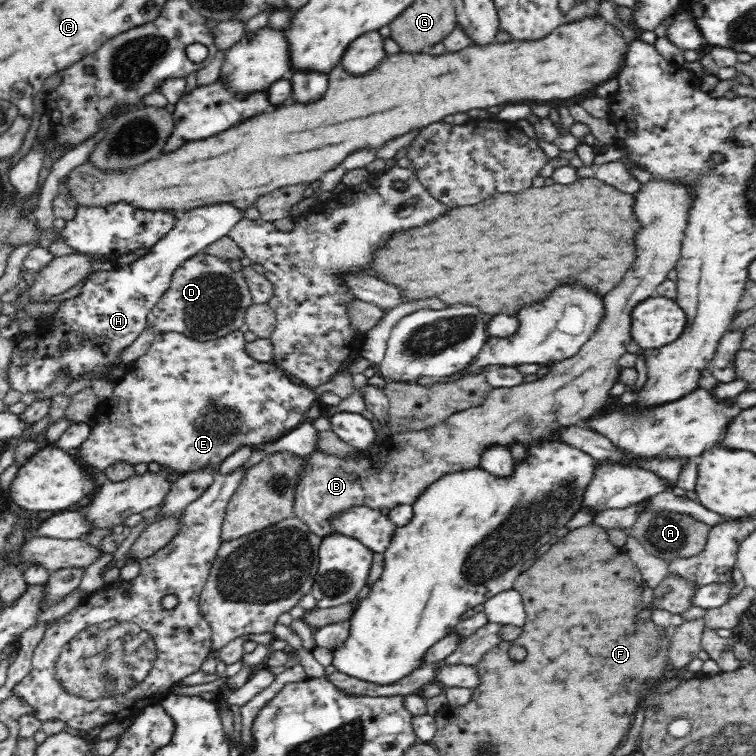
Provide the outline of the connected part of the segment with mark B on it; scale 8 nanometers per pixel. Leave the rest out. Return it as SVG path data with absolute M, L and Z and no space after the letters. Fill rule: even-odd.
M650 180L642 184L634 198L636 198L634 216L640 224L638 232L634 234L636 258L634 258L630 270L626 272L624 280L612 292L608 292L604 296L604 307L606 307L604 320L600 322L596 334L590 338L587 344L582 346L578 354L550 366L550 370L540 379L522 383L520 386L512 386L512 388L493 389L481 406L462 410L460 413L448 417L444 422L428 428L428 430L390 436L377 456L372 456L372 463L361 454L358 459L354 459L353 456L346 456L346 459L342 459L339 456L328 455L318 449L314 450L312 454L306 455L309 464L302 481L296 488L295 515L306 523L314 534L321 537L330 535L329 518L338 511L343 511L354 505L366 505L378 510L399 504L411 506L428 485L436 482L438 478L442 478L444 474L480 467L482 451L488 445L498 443L507 447L511 442L518 441L526 448L526 446L538 441L555 439L554 434L556 434L557 428L580 424L580 421L599 413L610 395L613 384L619 380L621 374L620 358L627 354L626 347L633 341L631 338L632 311L640 302L657 296L655 292L658 285L667 279L668 272L675 269L677 260L680 258L691 194L689 188L683 184L677 184L677 182L668 184L667 182Z

